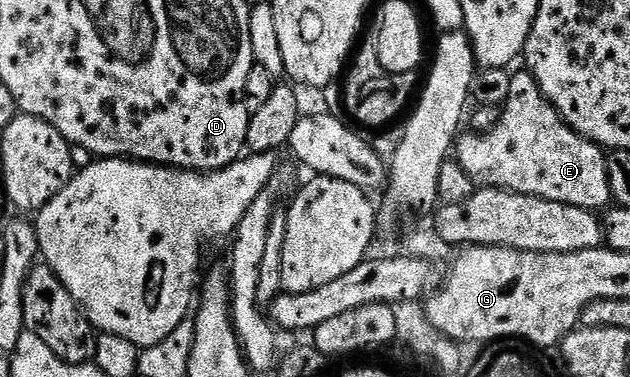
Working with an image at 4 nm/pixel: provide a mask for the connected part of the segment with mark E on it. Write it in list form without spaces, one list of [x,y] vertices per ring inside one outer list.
[[[527,70],[520,71],[513,72],[511,94],[503,105],[501,121],[484,134],[462,135],[455,144],[455,159],[461,163],[474,185],[483,188],[505,188],[509,192],[590,210],[608,209],[613,195],[607,178],[606,149],[586,136],[580,136],[570,124],[566,124],[537,85],[536,78]]]

